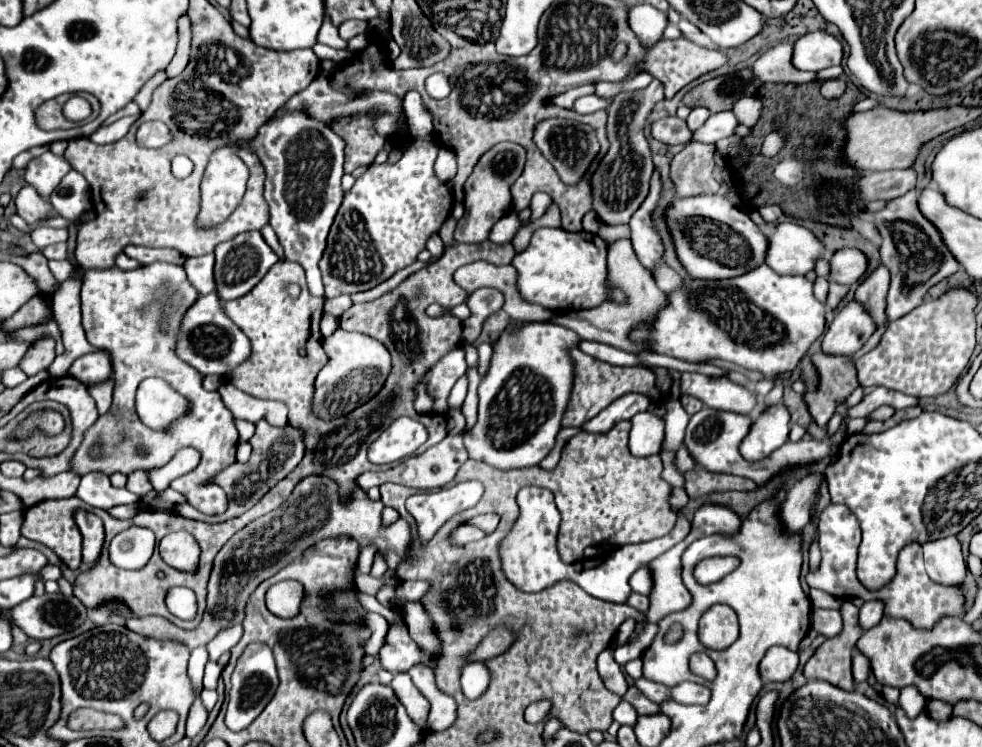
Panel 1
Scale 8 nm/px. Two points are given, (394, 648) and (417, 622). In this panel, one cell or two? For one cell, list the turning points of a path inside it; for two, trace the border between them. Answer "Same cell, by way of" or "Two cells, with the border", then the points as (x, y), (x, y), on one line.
Two cells, with the border (403, 623), (406, 625), (408, 632), (410, 633), (410, 636), (425, 650), (425, 653), (428, 653), (429, 655), (438, 656)

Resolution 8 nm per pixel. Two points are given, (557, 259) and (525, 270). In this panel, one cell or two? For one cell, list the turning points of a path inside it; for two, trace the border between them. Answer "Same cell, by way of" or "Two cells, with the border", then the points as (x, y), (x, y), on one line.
Same cell, by way of (535, 267)

